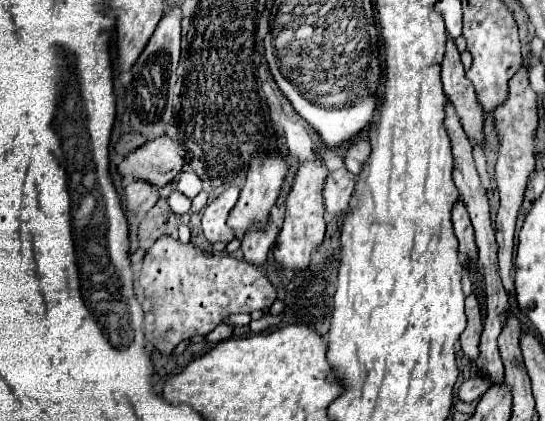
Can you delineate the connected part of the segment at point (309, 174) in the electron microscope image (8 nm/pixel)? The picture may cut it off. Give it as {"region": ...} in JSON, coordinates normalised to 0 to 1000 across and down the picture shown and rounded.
{"region":[[[582,378],[578,387],[552,387],[545,401],[545,420],[538,430],[534,458],[523,477],[523,530],[519,544],[508,563],[501,606],[508,629],[516,629],[519,639],[563,639],[567,620],[571,620],[571,601],[593,577],[593,558],[596,558],[596,520],[593,520],[593,435],[596,435],[600,406],[593,397],[593,387]]]}

